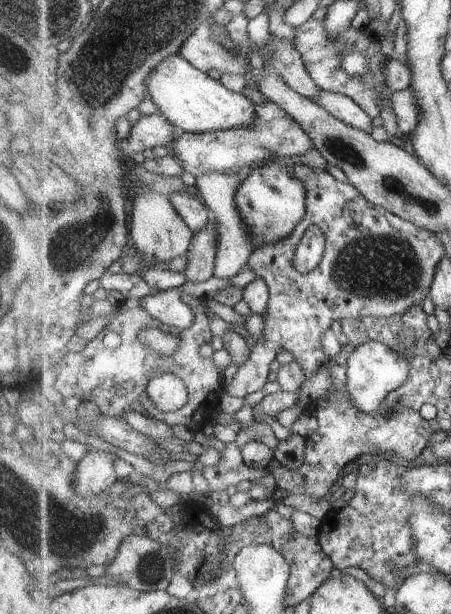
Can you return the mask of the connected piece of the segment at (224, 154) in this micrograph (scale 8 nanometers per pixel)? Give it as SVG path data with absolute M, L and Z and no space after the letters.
M265 100L256 105L256 125L246 129L229 129L215 132L183 132L170 147L172 155L180 161L180 167L195 178L206 173L238 174L243 167L254 166L270 157L304 155L315 145L304 128L288 115L277 103Z

